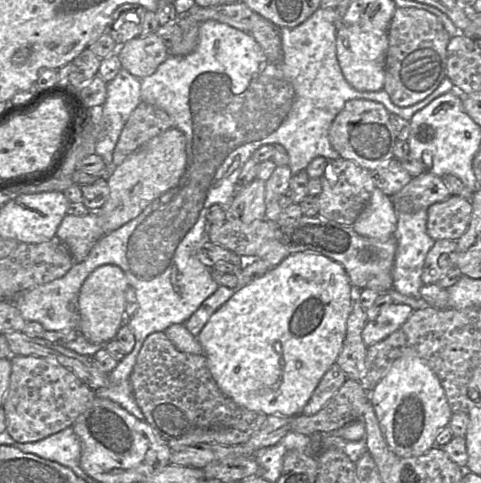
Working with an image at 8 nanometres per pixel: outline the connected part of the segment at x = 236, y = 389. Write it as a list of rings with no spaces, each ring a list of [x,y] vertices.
[[[304,251],[291,254],[277,266],[271,267],[268,272],[247,285],[236,288],[231,298],[218,308],[197,336],[207,358],[208,368],[219,389],[238,405],[266,415],[297,416],[302,414],[305,405],[309,402],[313,392],[328,369],[336,363],[341,352],[347,330],[347,319],[351,312],[352,297],[357,291],[351,285],[343,266],[330,258]]]

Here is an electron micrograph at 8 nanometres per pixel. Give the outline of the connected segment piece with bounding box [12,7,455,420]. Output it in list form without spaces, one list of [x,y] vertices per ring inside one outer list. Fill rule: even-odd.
[[[319,7],[309,18],[307,18],[304,22],[299,24],[294,28],[278,28],[279,35],[281,39],[281,45],[283,50],[283,60],[280,64],[272,64],[270,63],[265,54],[263,53],[260,45],[255,41],[255,39],[247,32],[243,32],[239,29],[236,29],[228,24],[221,23],[215,20],[207,20],[205,22],[200,23],[199,26],[199,34],[198,34],[198,44],[196,49],[186,55],[186,56],[168,56],[168,58],[159,65],[157,70],[150,76],[139,79],[132,74],[130,74],[127,70],[121,68],[116,75],[116,77],[107,83],[107,94],[106,100],[104,104],[101,106],[101,117],[104,119],[104,136],[103,138],[97,142],[95,146],[95,153],[101,156],[108,166],[108,168],[114,167],[112,166],[112,158],[115,146],[119,139],[120,133],[127,122],[131,113],[136,109],[136,107],[140,104],[140,102],[145,102],[151,105],[154,105],[162,110],[164,110],[172,119],[174,127],[181,130],[186,138],[186,169],[183,176],[180,178],[178,184],[166,191],[163,195],[153,200],[136,218],[131,221],[125,223],[118,229],[105,233],[92,247],[86,259],[82,262],[74,262],[73,266],[70,270],[61,278],[55,279],[51,282],[48,282],[43,285],[39,285],[30,289],[27,289],[17,295],[17,297],[12,300],[14,305],[20,311],[21,316],[24,318],[26,322],[38,322],[40,323],[46,331],[62,331],[62,330],[72,330],[78,329],[78,310],[77,310],[77,298],[80,292],[80,289],[87,279],[87,277],[98,267],[105,264],[112,264],[119,266],[125,273],[129,286],[135,289],[138,309],[135,314],[131,317],[128,322],[128,326],[133,332],[135,336],[135,346],[133,350],[125,355],[125,357],[118,363],[116,368],[108,375],[109,384],[106,387],[99,388],[95,390],[96,397],[102,399],[109,399],[127,412],[135,416],[139,420],[144,420],[144,414],[142,413],[140,407],[136,403],[133,389],[130,383],[130,375],[133,370],[133,367],[136,363],[137,356],[141,350],[141,347],[145,341],[145,339],[152,333],[162,332],[166,330],[173,324],[183,324],[185,323],[191,315],[200,307],[200,305],[210,296],[212,295],[216,289],[218,288],[218,284],[212,278],[212,269],[213,267],[208,267],[201,263],[195,256],[195,247],[202,242],[204,238],[206,238],[207,234],[207,226],[208,222],[206,219],[206,214],[210,206],[213,204],[220,204],[222,206],[229,206],[231,201],[235,196],[234,186],[235,183],[241,173],[241,170],[245,163],[250,159],[253,153],[260,146],[265,144],[280,144],[282,145],[288,152],[289,155],[289,163],[288,166],[291,170],[292,175],[296,174],[300,170],[305,170],[307,165],[317,156],[323,156],[327,159],[338,159],[340,158],[339,153],[332,147],[329,141],[328,132],[330,125],[337,114],[343,109],[345,103],[349,100],[353,99],[366,99],[381,103],[384,107],[389,111],[389,113],[395,114],[404,120],[409,121],[414,113],[419,111],[420,109],[427,106],[437,97],[454,91],[455,88],[450,81],[449,78],[444,78],[438,88],[433,91],[428,97],[424,100],[409,106],[409,107],[398,107],[395,105],[389,98],[388,94],[382,89],[376,92],[361,92],[355,90],[352,86],[348,84],[345,80],[340,66],[338,64],[338,60],[336,57],[336,33],[337,33],[337,12],[335,9],[323,9]]]

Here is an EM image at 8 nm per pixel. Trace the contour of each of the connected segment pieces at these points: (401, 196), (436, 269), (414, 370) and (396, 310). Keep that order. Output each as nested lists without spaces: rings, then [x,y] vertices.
[[[424,172],[413,177],[399,192],[390,196],[390,199],[396,213],[415,213],[449,196],[451,194],[441,177]]]
[[[437,240],[428,251],[421,280],[423,285],[434,284],[445,276],[455,263],[457,242],[455,240]]]
[[[415,356],[396,359],[371,391],[370,401],[388,446],[401,457],[420,456],[436,446],[437,434],[449,425],[453,414],[438,377],[424,360]]]
[[[391,303],[384,308],[375,320],[368,321],[362,337],[367,347],[385,339],[398,330],[414,310],[406,304]]]

